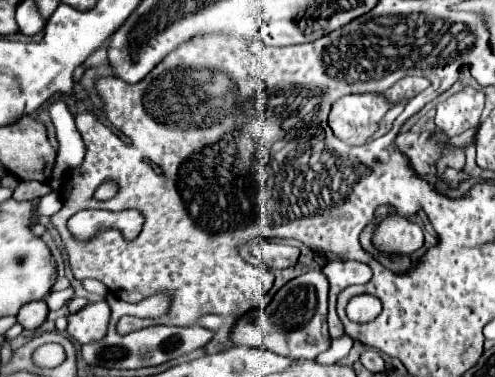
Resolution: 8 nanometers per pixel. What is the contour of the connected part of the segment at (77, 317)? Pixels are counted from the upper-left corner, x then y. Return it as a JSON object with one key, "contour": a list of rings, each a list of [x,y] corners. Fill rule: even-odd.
{"contour":[[[105,300],[87,304],[83,310],[69,316],[67,332],[79,344],[99,342],[107,334],[109,316],[111,316],[111,310],[109,310],[109,304]]]}

